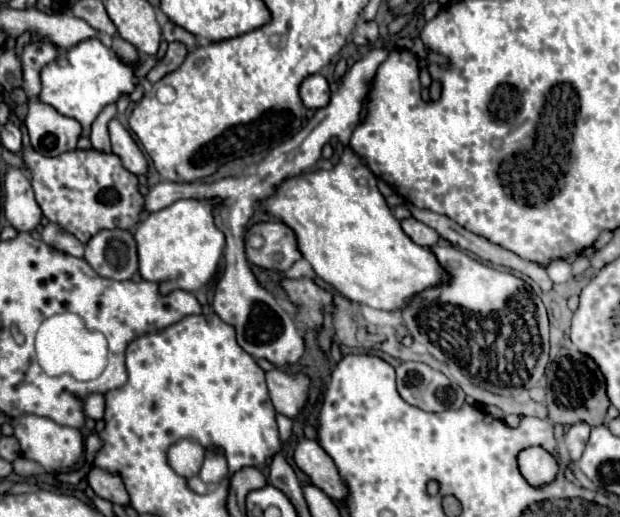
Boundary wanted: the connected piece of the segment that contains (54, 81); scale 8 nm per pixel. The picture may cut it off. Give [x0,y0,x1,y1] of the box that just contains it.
[39,38,139,136]

